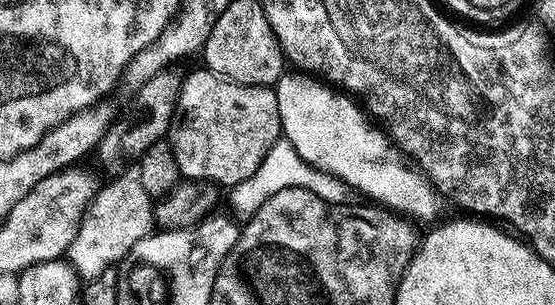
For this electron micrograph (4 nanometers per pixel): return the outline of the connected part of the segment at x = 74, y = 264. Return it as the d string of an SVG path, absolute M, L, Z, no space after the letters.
M139 176L118 177L89 200L84 218L80 221L78 235L70 243L66 261L77 278L85 282L93 281L102 271L113 268L124 260L124 256L138 243L138 239L148 236L153 230L153 198L142 187Z

